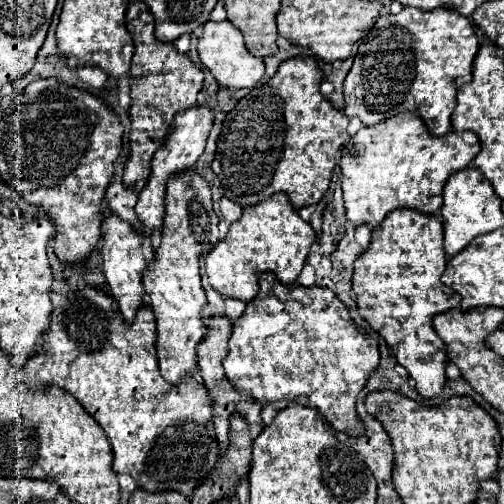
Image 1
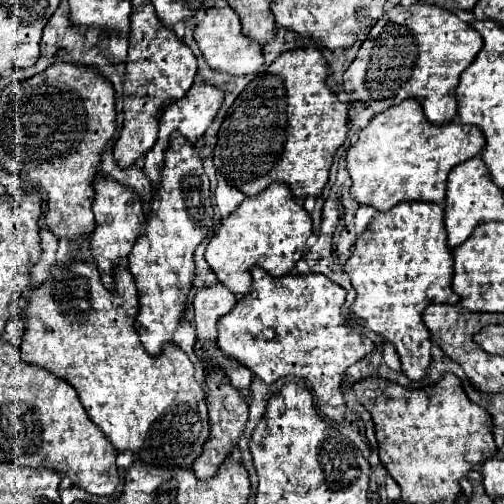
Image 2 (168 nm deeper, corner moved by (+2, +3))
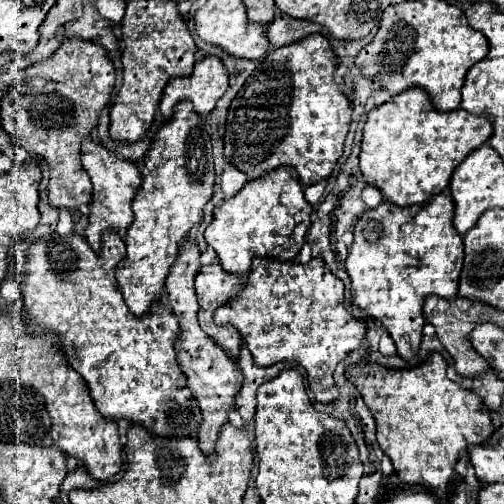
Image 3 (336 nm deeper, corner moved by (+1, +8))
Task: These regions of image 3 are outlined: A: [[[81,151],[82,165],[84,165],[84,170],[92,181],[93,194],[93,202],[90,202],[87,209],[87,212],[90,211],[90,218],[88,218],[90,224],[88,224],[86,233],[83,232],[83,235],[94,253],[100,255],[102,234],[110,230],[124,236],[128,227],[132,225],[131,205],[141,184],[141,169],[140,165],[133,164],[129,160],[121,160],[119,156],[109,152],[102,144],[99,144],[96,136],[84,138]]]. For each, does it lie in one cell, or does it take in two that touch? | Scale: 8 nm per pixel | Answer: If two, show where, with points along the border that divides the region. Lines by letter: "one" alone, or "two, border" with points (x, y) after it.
A: one

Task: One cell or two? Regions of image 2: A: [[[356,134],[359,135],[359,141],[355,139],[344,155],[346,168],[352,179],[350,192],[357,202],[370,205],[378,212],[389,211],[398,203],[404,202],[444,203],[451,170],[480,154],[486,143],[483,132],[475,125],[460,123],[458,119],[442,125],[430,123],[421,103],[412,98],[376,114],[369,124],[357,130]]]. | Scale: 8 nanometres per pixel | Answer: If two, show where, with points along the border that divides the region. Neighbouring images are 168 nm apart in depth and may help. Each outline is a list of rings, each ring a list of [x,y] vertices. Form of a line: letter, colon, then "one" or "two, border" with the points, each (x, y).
A: one

